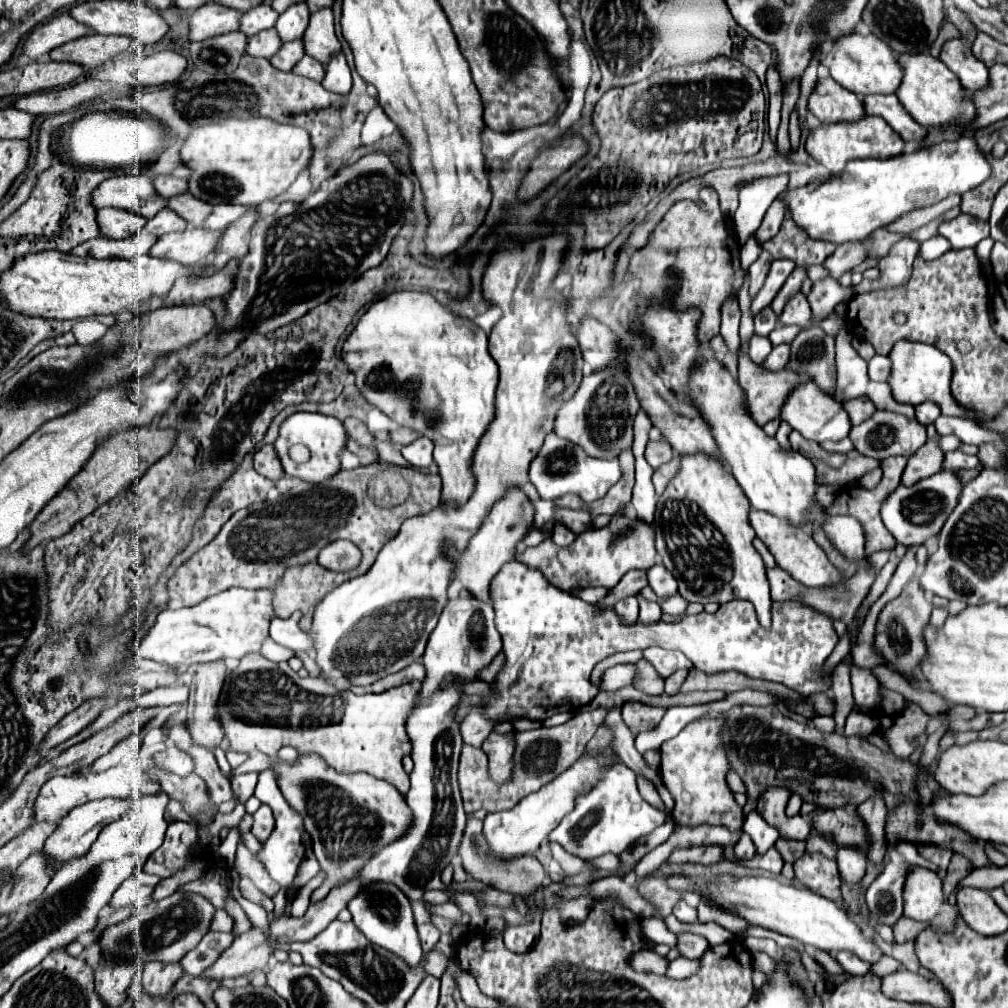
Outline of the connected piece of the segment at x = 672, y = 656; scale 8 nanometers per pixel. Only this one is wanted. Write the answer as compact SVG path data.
M657 646L643 650L643 658L649 660L649 662L657 668L657 672L659 672L661 678L671 676L671 674L673 674L675 670L679 670L679 668L687 668L687 670L689 670L689 668L693 666L693 664L689 662L689 658L683 656L683 652L671 652L671 650L657 648Z

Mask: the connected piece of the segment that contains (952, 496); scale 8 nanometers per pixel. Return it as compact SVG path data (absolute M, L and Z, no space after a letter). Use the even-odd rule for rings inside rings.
M937 472L929 478L919 480L913 486L899 484L897 490L893 490L881 504L881 520L887 526L887 530L895 536L897 542L905 546L921 546L927 538L937 534L953 508L957 506L959 494L961 494L961 482L953 472Z

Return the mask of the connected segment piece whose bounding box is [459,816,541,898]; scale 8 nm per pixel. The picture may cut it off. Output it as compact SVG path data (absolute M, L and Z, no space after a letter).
M473 816L467 818L467 828L465 828L465 836L463 836L459 854L463 858L463 868L475 880L481 880L485 884L491 884L497 890L503 890L503 892L509 892L509 894L521 896L521 898L525 898L525 896L531 896L533 898L535 896L535 890L541 886L541 864L537 862L537 858L533 858L533 856L521 856L521 858L515 858L515 860L509 860L509 862L495 860L487 852L485 838L481 834L481 820L477 820Z

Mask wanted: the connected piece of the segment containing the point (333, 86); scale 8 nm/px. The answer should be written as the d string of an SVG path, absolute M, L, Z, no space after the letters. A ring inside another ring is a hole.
M339 52L337 56L331 58L331 62L325 68L325 78L321 82L327 90L345 94L351 90L351 70L345 62L345 56Z

